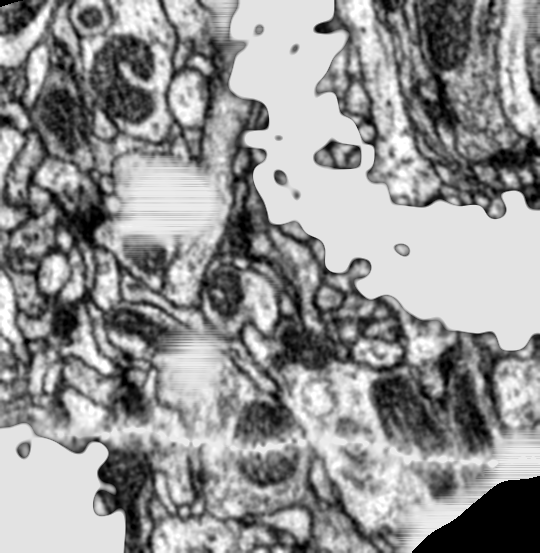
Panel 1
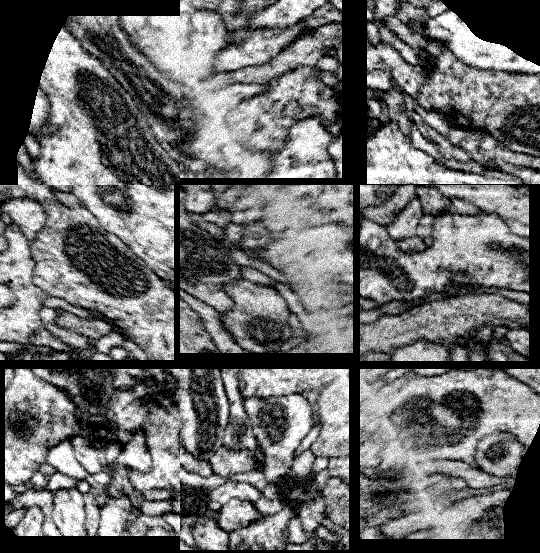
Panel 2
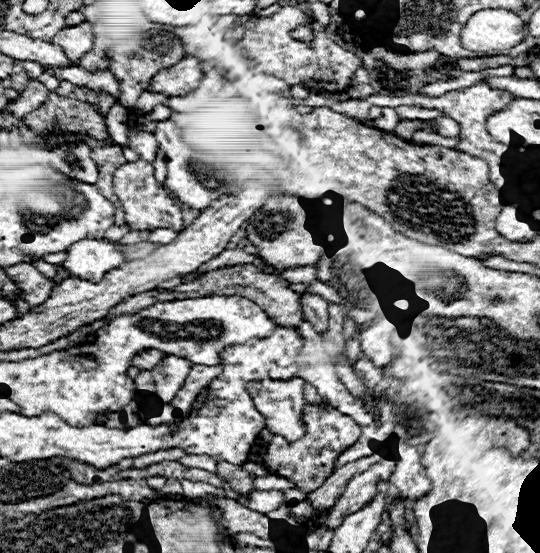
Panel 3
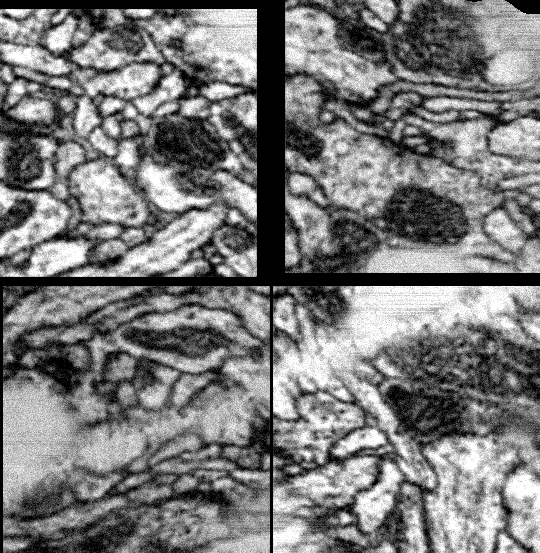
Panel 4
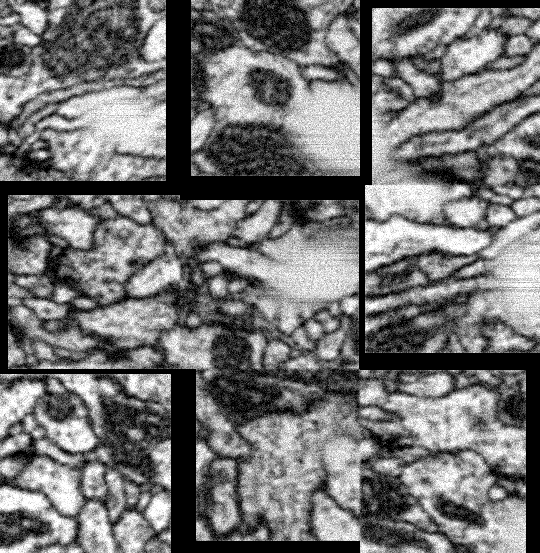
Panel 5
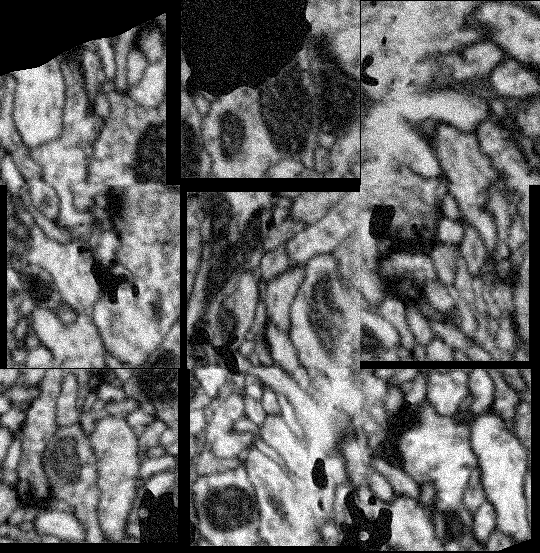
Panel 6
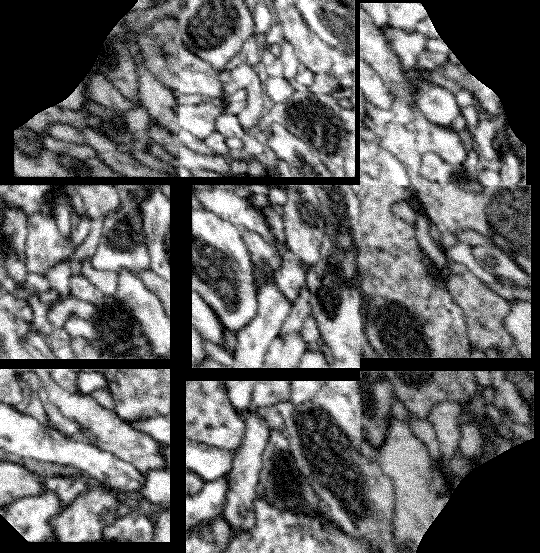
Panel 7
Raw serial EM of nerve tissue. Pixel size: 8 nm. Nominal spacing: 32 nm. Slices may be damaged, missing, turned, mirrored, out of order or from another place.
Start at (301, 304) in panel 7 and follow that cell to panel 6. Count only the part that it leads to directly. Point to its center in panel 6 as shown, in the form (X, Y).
(288, 227)

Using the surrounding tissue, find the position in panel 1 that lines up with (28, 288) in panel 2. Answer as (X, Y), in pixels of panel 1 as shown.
(211, 526)

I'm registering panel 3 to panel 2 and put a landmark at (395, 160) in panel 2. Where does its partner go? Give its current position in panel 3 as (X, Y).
(223, 432)

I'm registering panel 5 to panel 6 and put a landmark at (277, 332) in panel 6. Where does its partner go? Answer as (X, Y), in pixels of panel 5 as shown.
(24, 469)

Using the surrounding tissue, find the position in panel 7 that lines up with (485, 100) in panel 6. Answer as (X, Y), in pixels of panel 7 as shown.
(145, 503)

